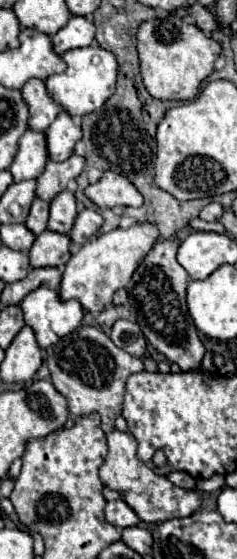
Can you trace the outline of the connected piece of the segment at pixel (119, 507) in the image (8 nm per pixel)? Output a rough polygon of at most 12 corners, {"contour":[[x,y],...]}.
{"contour":[[124,500],[106,502],[104,516],[116,528],[136,526],[140,520]]}

